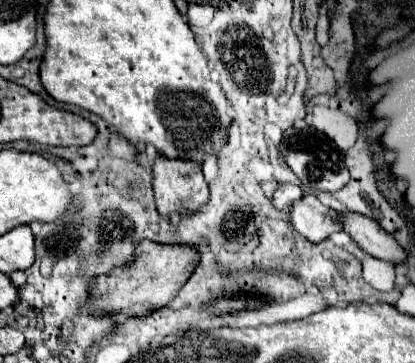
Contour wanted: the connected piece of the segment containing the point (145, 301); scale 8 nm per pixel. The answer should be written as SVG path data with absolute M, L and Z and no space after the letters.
M140 241L136 245L134 257L124 267L116 267L112 273L94 277L90 285L92 295L84 307L96 317L106 313L122 313L126 317L148 317L150 313L174 299L174 295L196 269L198 261L200 251L192 245L162 245L154 241Z

